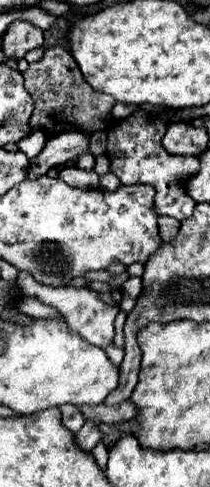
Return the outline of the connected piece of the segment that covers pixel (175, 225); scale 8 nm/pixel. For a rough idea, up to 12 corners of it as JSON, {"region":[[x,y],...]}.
{"region":[[159,217],[159,235],[165,243],[173,241],[179,221]]}

